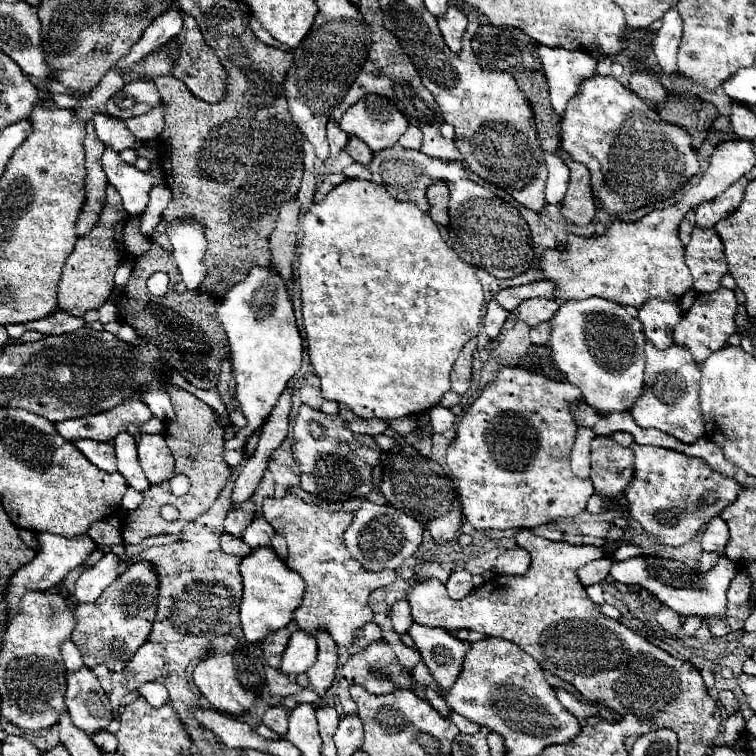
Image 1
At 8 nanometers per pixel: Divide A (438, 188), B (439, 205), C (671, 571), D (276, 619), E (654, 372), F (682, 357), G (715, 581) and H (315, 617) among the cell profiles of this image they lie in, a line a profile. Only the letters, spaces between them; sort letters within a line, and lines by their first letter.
A B
C G
D
E F
H

